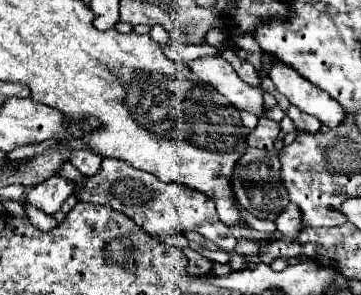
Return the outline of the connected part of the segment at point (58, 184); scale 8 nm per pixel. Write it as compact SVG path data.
M55 176L49 178L47 182L33 186L25 194L25 202L43 210L47 216L53 216L55 212L59 212L61 204L67 200L67 196L71 196L71 192L73 192L73 184L61 176Z

